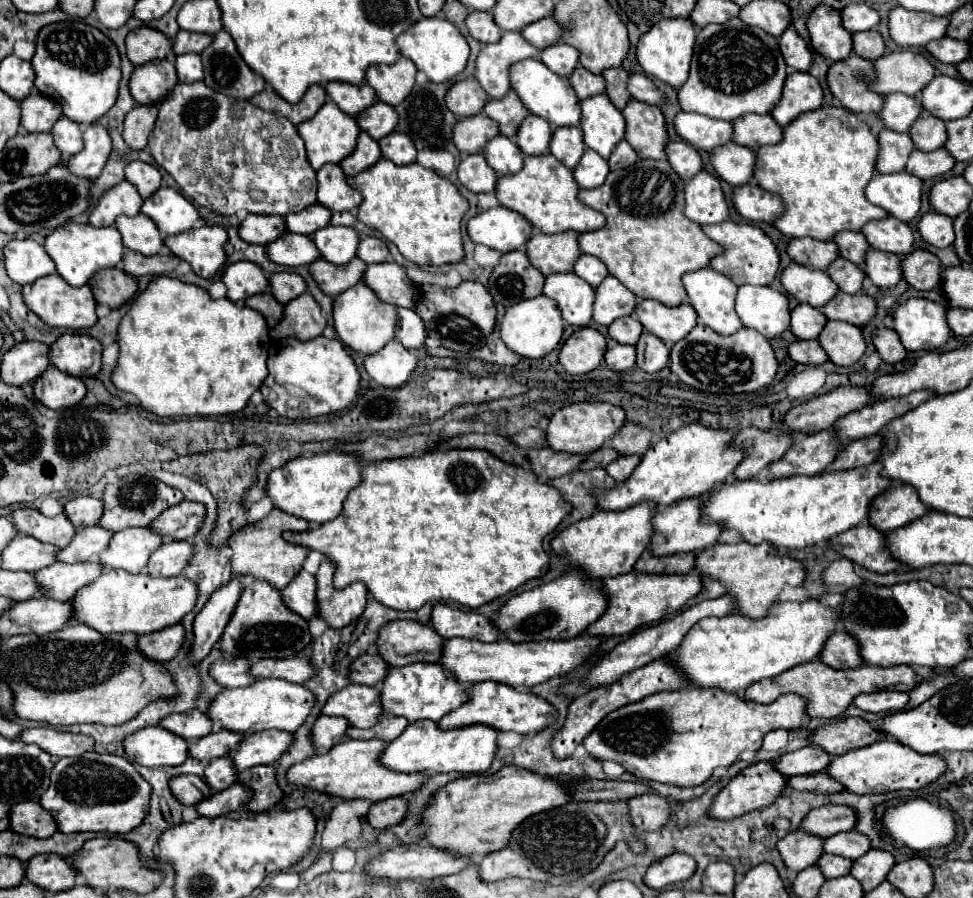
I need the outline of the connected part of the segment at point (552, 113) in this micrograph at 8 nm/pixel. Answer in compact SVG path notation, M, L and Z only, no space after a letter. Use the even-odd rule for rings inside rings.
M524 59L516 65L512 65L510 67L510 81L512 81L512 89L516 91L516 95L524 103L524 107L532 115L546 119L552 127L564 127L568 123L576 125L580 121L580 103L568 83L568 79L558 77L556 73L548 71L548 67L544 67L542 61Z

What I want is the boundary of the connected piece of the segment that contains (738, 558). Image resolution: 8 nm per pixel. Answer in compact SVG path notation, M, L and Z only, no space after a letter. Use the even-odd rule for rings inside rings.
M716 543L704 551L700 551L696 555L696 563L698 563L698 571L704 573L704 575L712 575L716 579L720 579L726 587L728 587L728 593L732 593L736 599L740 599L740 607L738 607L738 613L742 615L752 615L756 619L762 619L768 615L770 607L776 605L776 599L778 595L782 593L782 589L786 585L790 587L800 587L804 585L806 581L806 565L790 555L780 555L780 551L770 545L770 543L760 543L760 545L750 545L750 543L736 543L736 544L727 544L727 543Z

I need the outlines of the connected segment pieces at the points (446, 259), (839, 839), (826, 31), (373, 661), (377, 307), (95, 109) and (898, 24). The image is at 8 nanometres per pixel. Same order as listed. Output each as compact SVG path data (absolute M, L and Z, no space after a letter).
M380 159L364 173L350 177L350 183L364 197L356 213L358 221L380 231L380 235L394 243L410 263L418 267L438 267L458 263L464 257L460 221L468 211L468 203L446 177L418 163L394 165Z
M846 831L846 833L836 833L830 839L824 841L824 851L832 855L840 855L846 859L858 859L870 849L870 841L866 835L858 831Z
M818 5L806 23L810 33L810 45L816 53L830 61L846 59L852 53L852 33L840 27L840 11Z
M362 655L356 661L352 661L350 667L350 679L354 683L362 683L362 685L370 685L370 687L380 687L388 675L390 665L378 655Z
M362 283L346 289L334 299L332 317L334 317L334 329L338 333L338 339L352 351L370 355L376 353L380 347L384 347L384 343L388 343L390 339L394 339L396 307L388 303L380 303L380 299L376 299L376 295L368 291L368 287L364 287Z
M62 21L62 23L52 23L48 27L42 27L36 39L36 53L32 57L32 69L36 73L34 87L60 103L62 115L68 117L74 123L94 123L102 115L110 111L110 107L116 101L118 95L118 83L120 83L120 57L114 47L114 43L102 35L98 29L84 25L82 21Z
M896 5L888 15L888 31L896 45L900 47L924 47L932 39L944 37L948 17L920 15L918 11L908 11Z

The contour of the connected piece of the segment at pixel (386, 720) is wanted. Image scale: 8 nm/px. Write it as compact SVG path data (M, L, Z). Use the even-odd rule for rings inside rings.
M384 715L376 727L370 729L348 729L348 737L352 739L384 739L384 741L394 741L404 729L408 727L408 719L404 717L394 717L394 715Z

